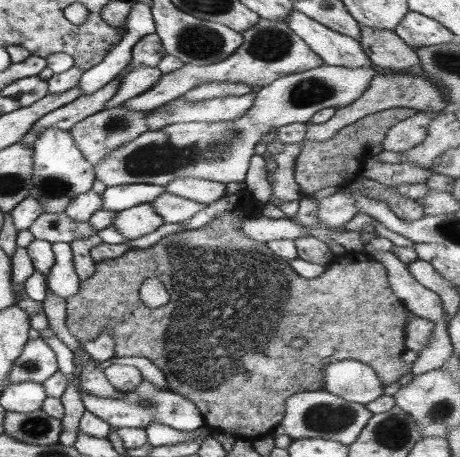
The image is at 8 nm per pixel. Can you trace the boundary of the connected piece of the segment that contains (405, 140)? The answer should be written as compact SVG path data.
M423 112L395 124L383 140L383 150L390 152L404 152L417 146L427 138L429 124L439 116L437 112Z

